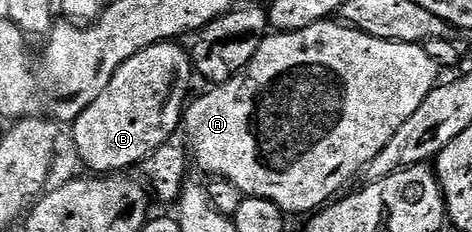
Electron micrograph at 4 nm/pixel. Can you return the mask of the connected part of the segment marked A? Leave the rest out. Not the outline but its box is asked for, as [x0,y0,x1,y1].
[184,19,440,215]

